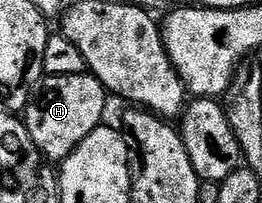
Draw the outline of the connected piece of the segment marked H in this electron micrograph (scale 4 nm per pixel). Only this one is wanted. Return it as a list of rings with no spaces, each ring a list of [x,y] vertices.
[[[79,71],[70,75],[45,75],[32,84],[23,122],[42,156],[46,160],[60,161],[81,143],[83,137],[102,126],[105,99],[105,86],[91,73]]]

